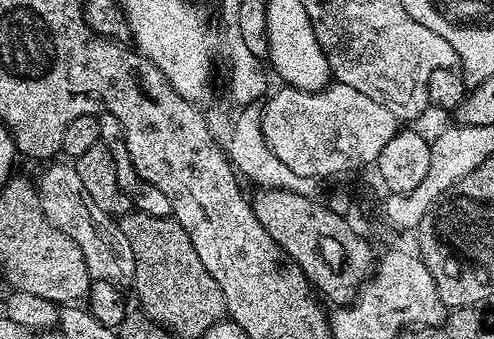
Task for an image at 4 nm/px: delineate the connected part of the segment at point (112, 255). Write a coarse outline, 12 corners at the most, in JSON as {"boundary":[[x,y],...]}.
{"boundary":[[72,163],[37,184],[43,214],[83,250],[93,280],[132,285],[120,223],[83,190]]}

